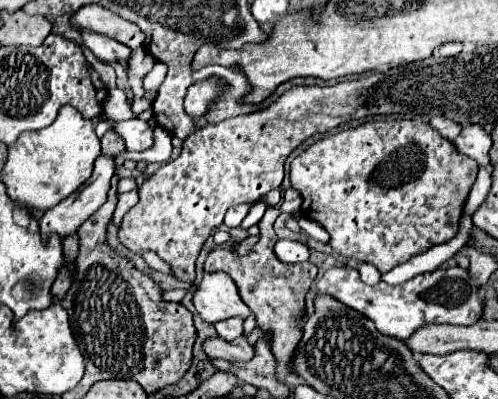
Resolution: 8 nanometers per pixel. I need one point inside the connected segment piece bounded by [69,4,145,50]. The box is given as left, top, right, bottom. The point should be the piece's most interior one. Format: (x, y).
(95, 18)

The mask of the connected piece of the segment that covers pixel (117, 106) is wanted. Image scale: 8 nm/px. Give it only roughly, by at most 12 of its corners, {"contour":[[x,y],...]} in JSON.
{"contour":[[109,89],[103,102],[107,119],[128,120],[135,116],[123,90]]}

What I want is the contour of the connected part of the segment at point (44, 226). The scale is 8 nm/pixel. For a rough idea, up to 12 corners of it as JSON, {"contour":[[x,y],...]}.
{"contour":[[99,156],[91,180],[49,208],[43,240],[67,238],[97,212],[115,174],[113,158]]}

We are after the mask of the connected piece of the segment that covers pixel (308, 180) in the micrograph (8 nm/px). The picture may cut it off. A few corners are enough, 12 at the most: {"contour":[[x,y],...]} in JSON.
{"contour":[[381,120],[291,162],[301,214],[381,272],[449,242],[475,160]]}

